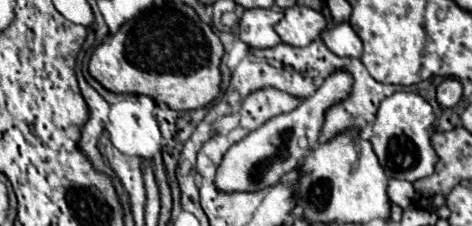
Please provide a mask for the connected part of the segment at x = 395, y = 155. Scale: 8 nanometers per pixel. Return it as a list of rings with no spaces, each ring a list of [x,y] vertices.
[[[398,91],[380,103],[370,143],[380,161],[380,167],[388,177],[414,183],[416,179],[432,175],[436,165],[436,153],[432,151],[430,145],[432,125],[434,125],[432,107],[418,93]]]

